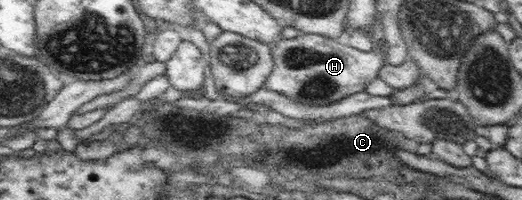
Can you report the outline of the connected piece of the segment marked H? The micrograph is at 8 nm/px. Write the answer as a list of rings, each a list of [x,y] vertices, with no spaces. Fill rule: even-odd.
[[[300,34],[297,38],[280,40],[271,47],[270,53],[272,71],[264,87],[306,105],[324,105],[364,91],[365,86],[376,78],[376,71],[386,63],[386,45],[382,41],[366,52],[350,48],[346,41],[316,34]]]

